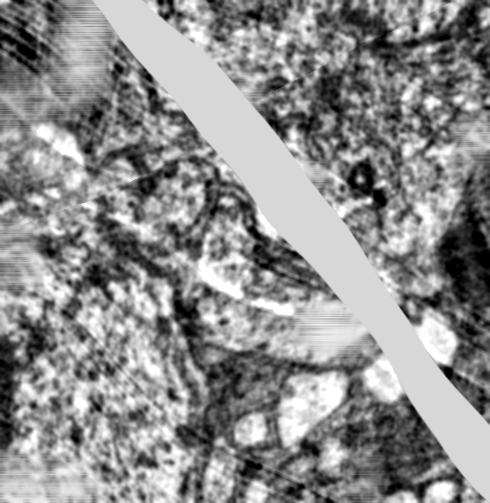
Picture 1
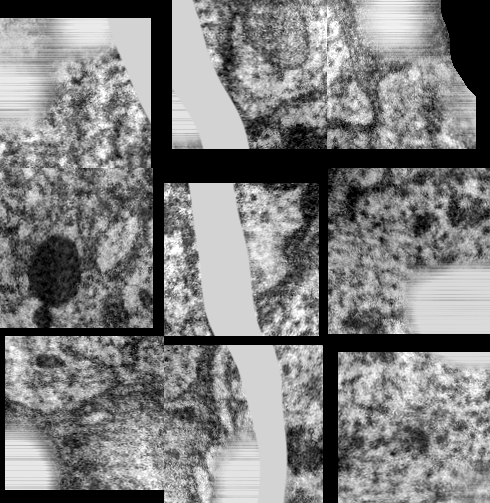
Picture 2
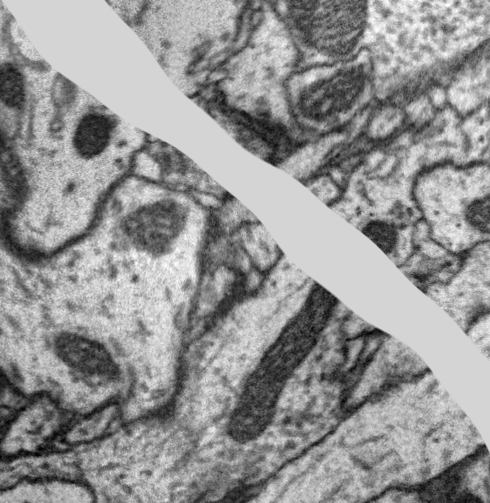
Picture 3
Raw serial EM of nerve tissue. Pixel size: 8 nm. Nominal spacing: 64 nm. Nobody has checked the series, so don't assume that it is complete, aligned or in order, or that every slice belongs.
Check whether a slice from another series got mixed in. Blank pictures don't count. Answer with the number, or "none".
3

